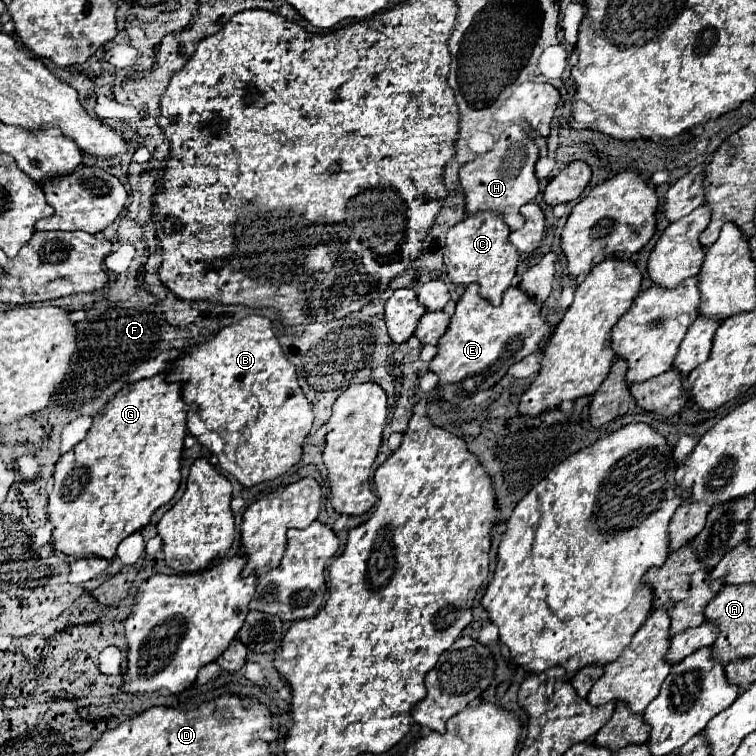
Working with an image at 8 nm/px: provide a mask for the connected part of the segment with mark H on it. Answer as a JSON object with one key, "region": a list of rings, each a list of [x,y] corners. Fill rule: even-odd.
{"region":[[[520,124],[508,126],[500,134],[498,142],[490,152],[476,156],[472,162],[460,168],[460,184],[466,196],[466,210],[468,212],[498,210],[504,214],[504,220],[510,226],[510,230],[522,228],[524,216],[520,214],[520,206],[526,202],[532,202],[540,190],[538,178],[534,172],[536,160],[538,160],[538,146],[534,138],[528,136]]]}

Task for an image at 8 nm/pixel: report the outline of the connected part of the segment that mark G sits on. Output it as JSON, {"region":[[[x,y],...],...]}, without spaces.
{"region":[[[166,372],[126,384],[106,406],[94,416],[86,438],[78,442],[56,462],[54,488],[48,502],[48,518],[52,522],[52,544],[70,560],[84,556],[100,556],[112,560],[118,544],[132,532],[144,528],[156,508],[170,502],[180,486],[180,462],[186,438],[186,416],[190,406],[182,400],[182,382],[168,382]]]}

